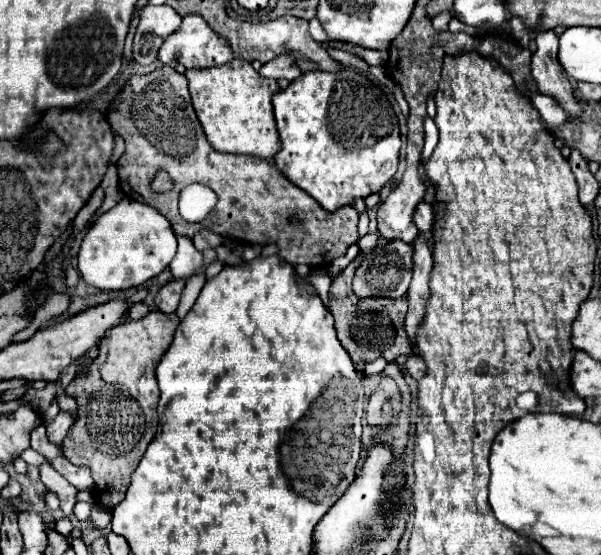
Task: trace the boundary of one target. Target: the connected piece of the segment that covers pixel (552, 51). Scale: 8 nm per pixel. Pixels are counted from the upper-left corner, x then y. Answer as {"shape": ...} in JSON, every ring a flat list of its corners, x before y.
{"shape":[[536,26,536,52,532,56,532,76,540,88,540,94,554,96,570,118,582,114,582,106,576,102,574,90,558,62,558,36,554,30]]}

